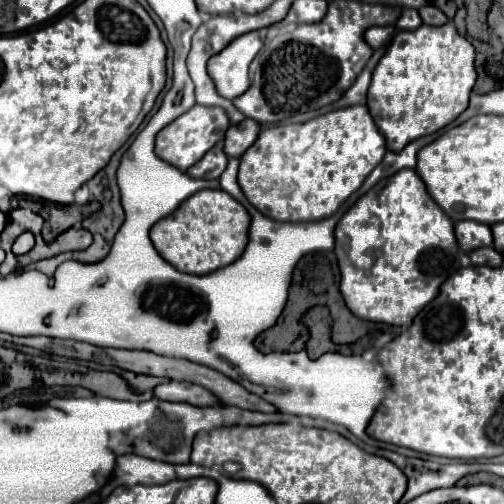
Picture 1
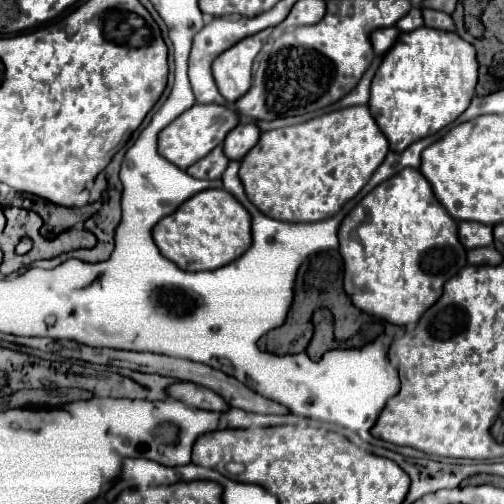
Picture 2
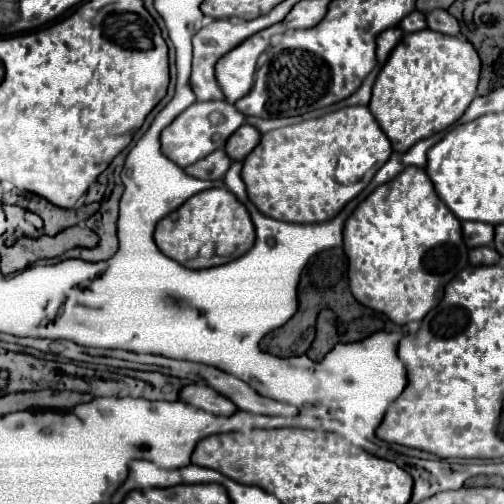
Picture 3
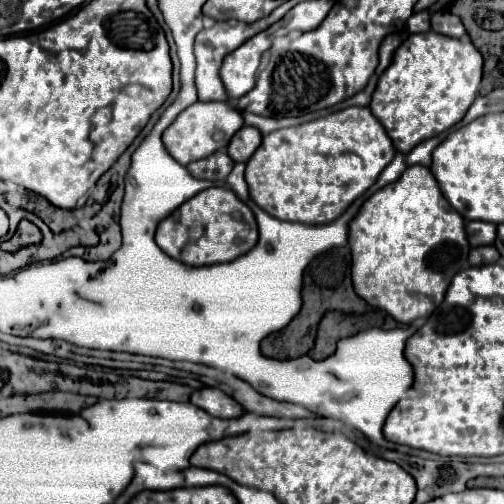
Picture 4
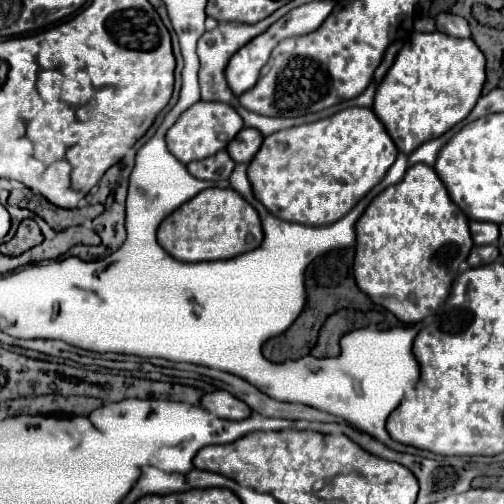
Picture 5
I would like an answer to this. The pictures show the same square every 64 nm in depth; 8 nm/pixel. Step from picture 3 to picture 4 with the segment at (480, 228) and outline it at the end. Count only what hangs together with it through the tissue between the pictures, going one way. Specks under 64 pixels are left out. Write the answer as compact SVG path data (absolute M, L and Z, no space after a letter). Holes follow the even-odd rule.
M466 222L466 234L470 246L484 246L484 244L494 244L496 238L496 224L488 222Z

